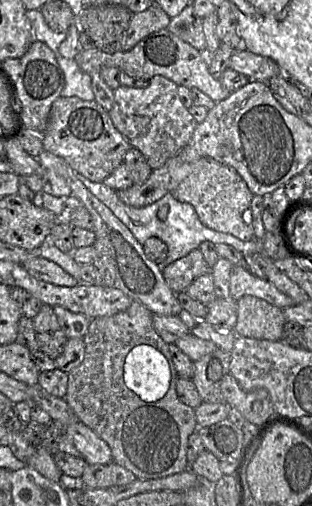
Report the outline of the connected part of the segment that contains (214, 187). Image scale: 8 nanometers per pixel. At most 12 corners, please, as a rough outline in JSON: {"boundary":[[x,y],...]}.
{"boundary":[[200,158],[171,193],[208,228],[255,239],[254,195],[232,167]]}

